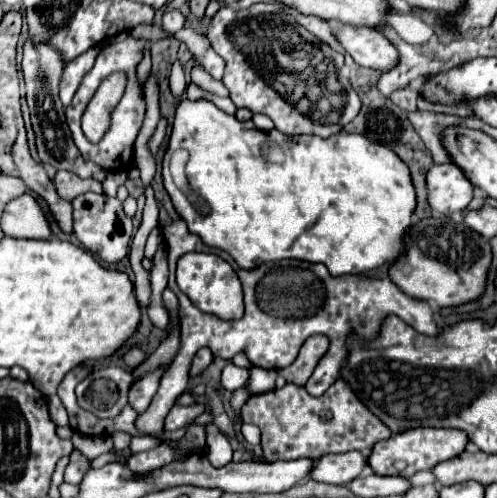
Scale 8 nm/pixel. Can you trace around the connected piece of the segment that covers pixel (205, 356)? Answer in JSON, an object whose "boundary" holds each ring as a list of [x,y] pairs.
{"boundary":[[[200,349],[200,351],[192,357],[192,363],[190,363],[190,377],[200,375],[200,373],[212,363],[212,359],[214,359],[212,351],[208,351],[208,349]]]}

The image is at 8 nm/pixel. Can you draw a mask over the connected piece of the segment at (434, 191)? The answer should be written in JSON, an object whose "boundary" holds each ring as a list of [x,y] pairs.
{"boundary":[[[456,163],[434,165],[428,171],[428,201],[432,211],[452,215],[464,211],[474,197],[474,187]]]}

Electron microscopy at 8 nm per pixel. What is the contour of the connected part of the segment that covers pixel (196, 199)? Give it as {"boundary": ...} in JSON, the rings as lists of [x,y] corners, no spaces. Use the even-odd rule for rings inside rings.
{"boundary":[[[182,99],[178,109],[176,109],[176,119],[174,119],[166,159],[164,159],[164,187],[170,193],[176,211],[188,223],[188,229],[192,233],[200,235],[206,245],[218,247],[218,249],[226,251],[228,255],[232,255],[234,261],[240,265],[240,269],[256,269],[266,261],[298,259],[298,261],[308,261],[308,263],[324,263],[332,277],[340,277],[340,275],[348,275],[348,273],[362,275],[362,273],[372,271],[376,267],[392,265],[394,261],[400,259],[400,255],[404,255],[404,249],[406,249],[404,247],[404,235],[412,227],[412,215],[416,211],[416,191],[414,191],[414,185],[412,185],[410,169],[388,147],[384,147],[376,141],[370,141],[364,135],[350,135],[350,133],[336,133],[328,139],[322,139],[322,137],[316,137],[316,135],[298,135],[298,137],[290,139],[290,137],[286,137],[286,135],[282,135],[280,131],[274,129],[270,135],[266,135],[264,131],[258,131],[252,121],[238,121],[234,115],[220,111],[214,103],[204,101],[204,99],[202,101]],[[176,149],[188,149],[188,153],[190,153],[190,159],[186,163],[186,175],[188,175],[188,181],[190,181],[190,195],[186,195],[184,191],[180,191],[174,185],[172,175],[168,171],[168,159]]]}

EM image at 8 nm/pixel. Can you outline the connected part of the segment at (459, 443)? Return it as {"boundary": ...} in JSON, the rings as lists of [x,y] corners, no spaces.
{"boundary":[[[420,427],[416,431],[404,431],[400,435],[392,435],[390,439],[376,443],[372,449],[372,455],[368,457],[368,465],[378,475],[412,477],[416,471],[432,469],[432,467],[436,467],[436,463],[442,463],[446,459],[460,455],[466,449],[466,445],[468,445],[468,435],[464,431]]]}

